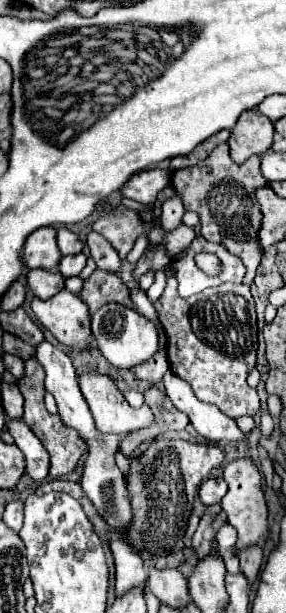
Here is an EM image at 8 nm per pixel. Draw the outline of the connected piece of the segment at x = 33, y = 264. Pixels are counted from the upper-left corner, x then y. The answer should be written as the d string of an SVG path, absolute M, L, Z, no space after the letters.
M42 227L34 231L24 243L24 263L28 269L56 269L62 253L56 245L56 231Z

